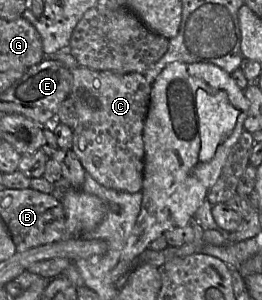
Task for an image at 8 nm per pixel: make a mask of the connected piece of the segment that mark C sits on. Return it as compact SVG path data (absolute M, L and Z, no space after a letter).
M77 66L70 70L70 97L77 112L72 148L84 169L102 186L127 192L142 191L145 150L143 129L151 86L140 73L118 74Z

